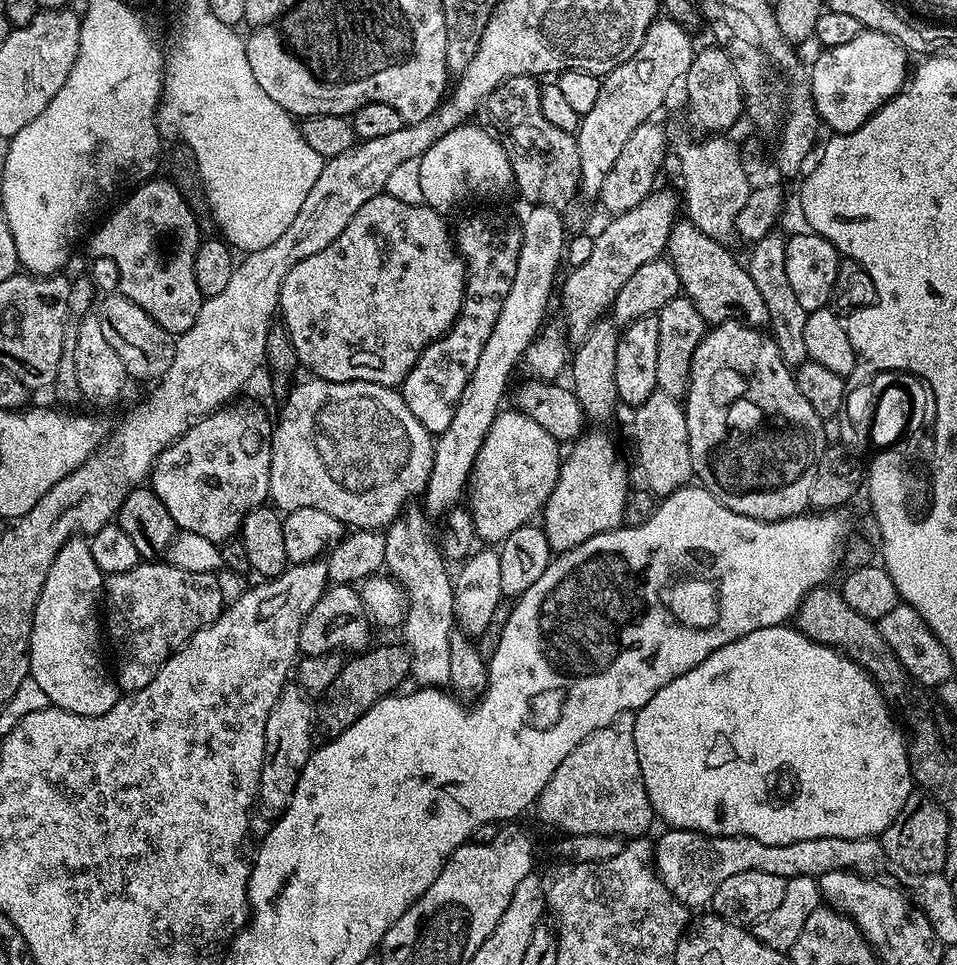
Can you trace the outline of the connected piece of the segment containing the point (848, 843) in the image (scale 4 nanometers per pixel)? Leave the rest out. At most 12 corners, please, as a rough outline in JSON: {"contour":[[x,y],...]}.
{"contour":[[668,828],[654,867],[689,910],[734,874],[819,877],[848,869],[888,878],[883,843],[749,836]]}

